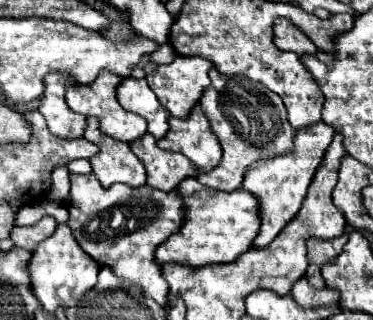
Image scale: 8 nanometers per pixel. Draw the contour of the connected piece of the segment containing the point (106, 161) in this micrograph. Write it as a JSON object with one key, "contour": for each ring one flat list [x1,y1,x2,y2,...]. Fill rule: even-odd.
{"contour":[[87,119,85,139,101,147,101,153,91,159,91,167,103,187,109,187,113,183,127,183,131,187,145,185,147,171,143,163,133,155,127,143,115,141,101,133,97,119]]}

